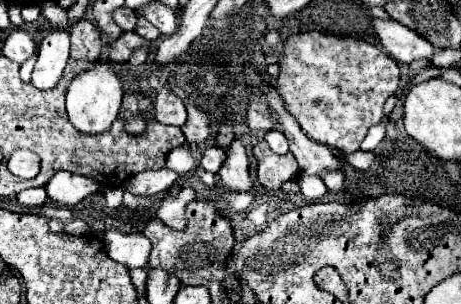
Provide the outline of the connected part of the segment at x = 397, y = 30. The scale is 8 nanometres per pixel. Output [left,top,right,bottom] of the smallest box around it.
[373,20,433,64]

